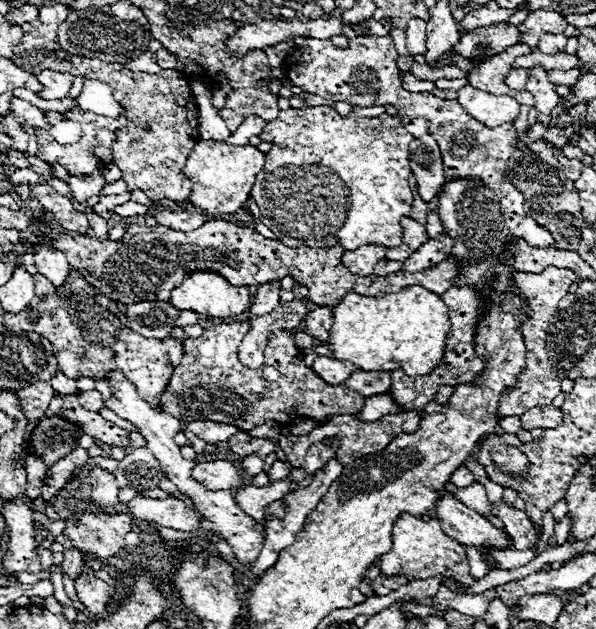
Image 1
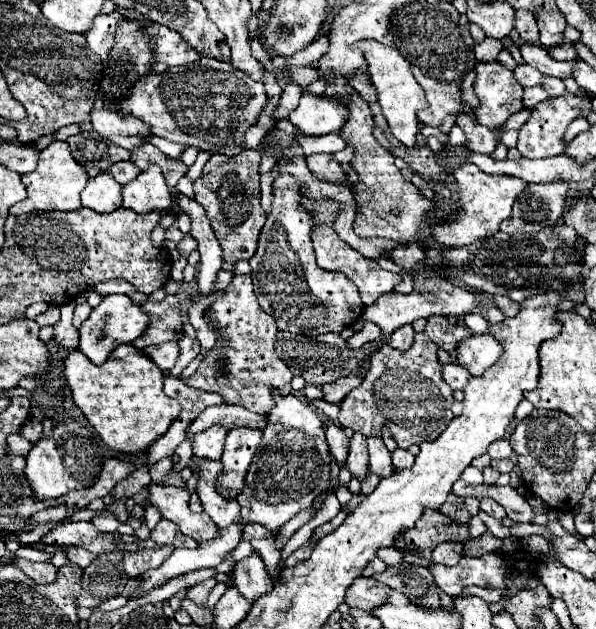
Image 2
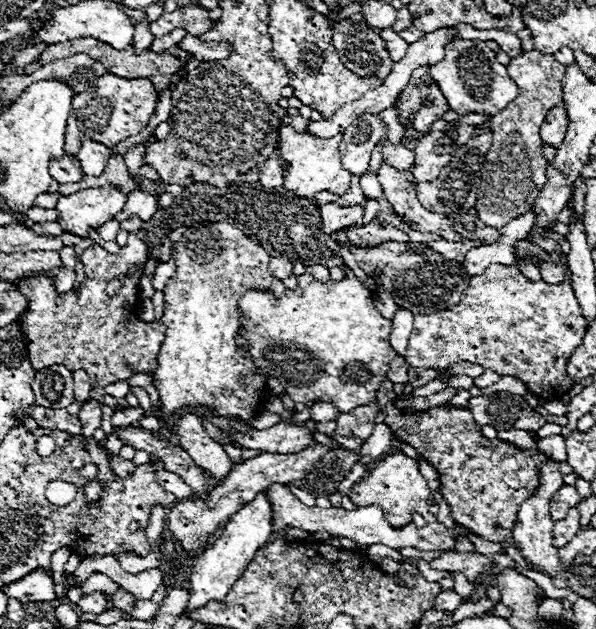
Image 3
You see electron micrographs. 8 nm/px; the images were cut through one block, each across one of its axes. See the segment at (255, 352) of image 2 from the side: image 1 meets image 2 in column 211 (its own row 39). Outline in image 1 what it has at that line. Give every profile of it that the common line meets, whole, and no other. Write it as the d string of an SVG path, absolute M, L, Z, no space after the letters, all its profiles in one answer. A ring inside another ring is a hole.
M356 36L356 40L350 40L348 48L338 48L330 40L306 38L304 46L298 46L284 60L284 68L288 80L308 94L316 94L332 102L348 102L360 108L386 104L394 106L404 128L414 138L418 134L430 134L438 142L446 178L480 178L496 192L496 198L502 204L504 224L514 236L528 240L528 244L532 244L534 248L558 248L552 234L526 214L522 192L506 178L506 162L512 156L516 144L516 128L512 124L502 124L500 128L484 128L484 124L472 120L472 116L468 116L468 112L456 100L442 100L430 92L406 92L398 78L400 70L396 68L396 58L398 52L390 36Z

